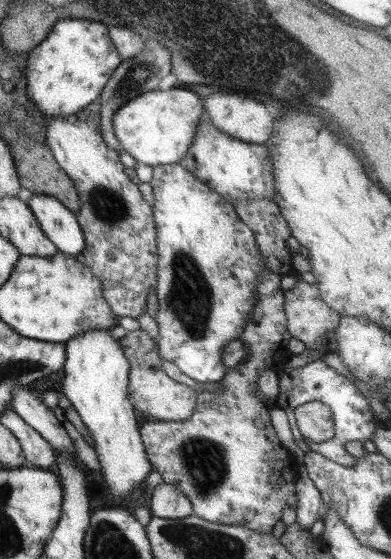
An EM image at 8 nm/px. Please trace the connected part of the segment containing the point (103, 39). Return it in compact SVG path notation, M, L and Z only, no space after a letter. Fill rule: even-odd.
M59 18L47 38L28 53L23 70L27 95L47 118L75 114L99 100L121 60L103 24L87 18Z

